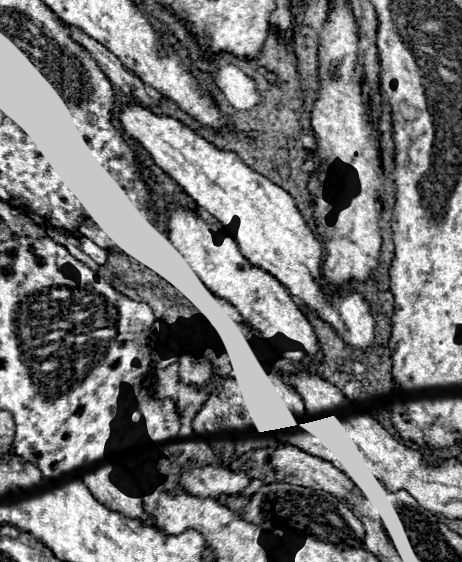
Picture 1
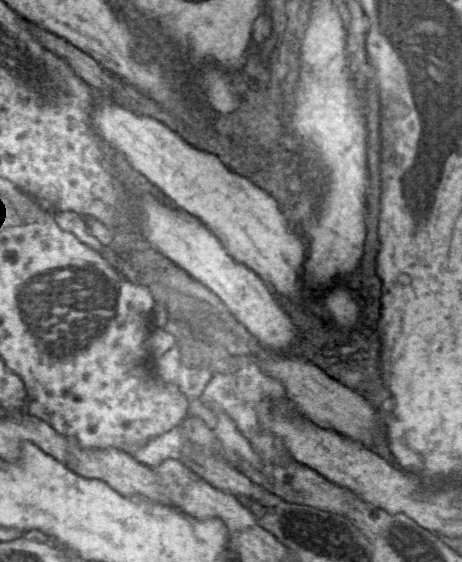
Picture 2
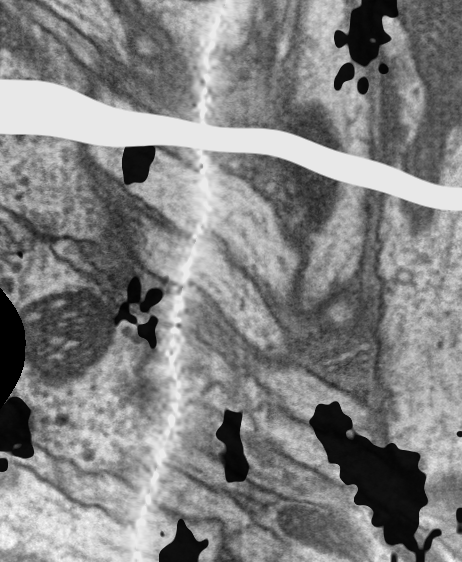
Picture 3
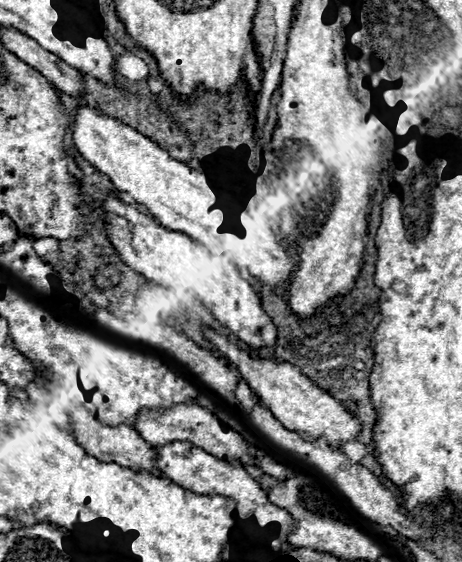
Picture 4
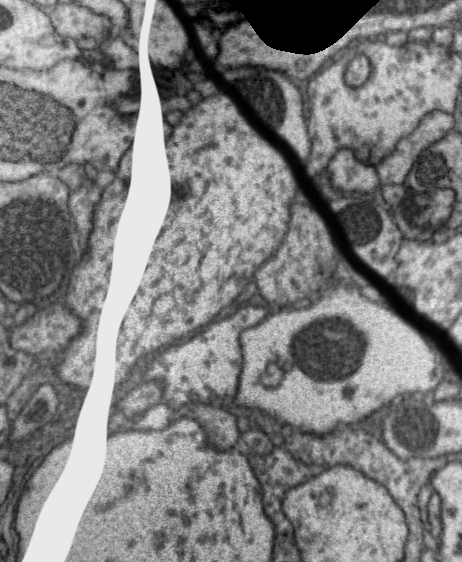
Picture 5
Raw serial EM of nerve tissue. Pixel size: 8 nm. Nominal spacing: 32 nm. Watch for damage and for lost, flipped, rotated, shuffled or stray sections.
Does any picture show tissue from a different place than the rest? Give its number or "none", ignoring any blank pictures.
5

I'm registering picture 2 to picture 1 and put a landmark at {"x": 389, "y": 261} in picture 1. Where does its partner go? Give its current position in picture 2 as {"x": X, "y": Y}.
{"x": 375, "y": 248}

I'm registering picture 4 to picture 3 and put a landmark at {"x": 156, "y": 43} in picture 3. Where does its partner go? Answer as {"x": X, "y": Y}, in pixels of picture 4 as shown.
{"x": 144, "y": 63}

